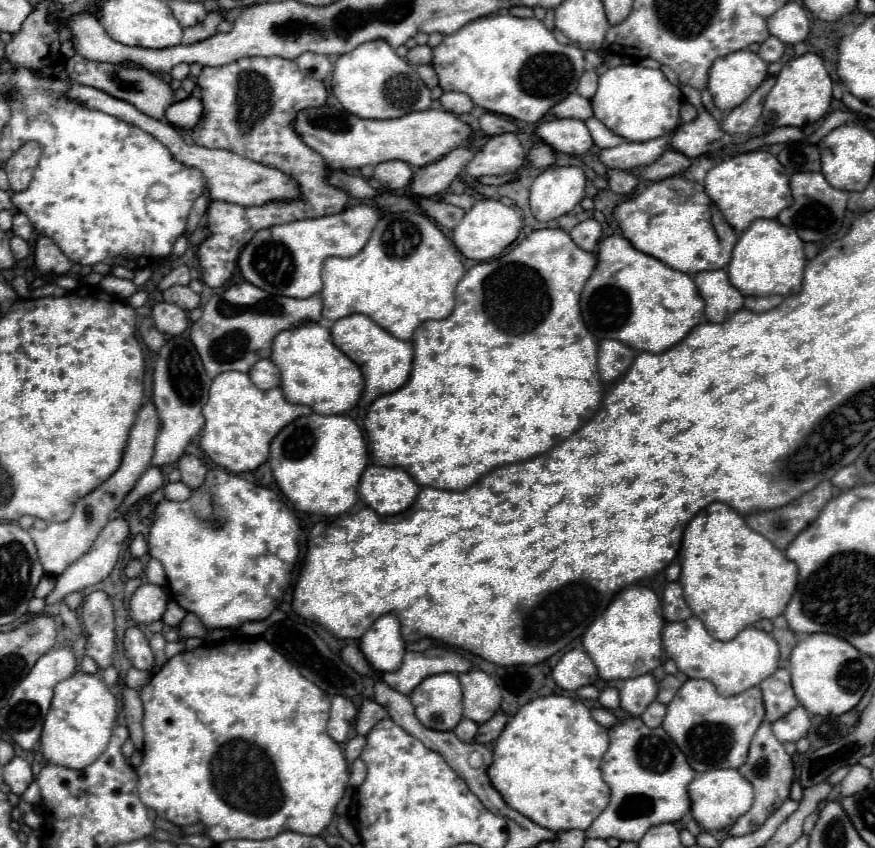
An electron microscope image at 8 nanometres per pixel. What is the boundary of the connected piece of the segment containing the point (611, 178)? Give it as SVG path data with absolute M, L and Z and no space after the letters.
M608 170L608 186L616 194L630 196L630 194L634 194L634 190L638 186L638 180L624 170Z

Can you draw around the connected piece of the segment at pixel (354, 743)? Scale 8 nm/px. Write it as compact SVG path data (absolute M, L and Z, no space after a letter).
M354 736L352 740L348 740L348 744L346 744L346 748L344 748L344 756L346 756L348 766L360 756L364 744L366 744L366 738L364 738L364 736Z

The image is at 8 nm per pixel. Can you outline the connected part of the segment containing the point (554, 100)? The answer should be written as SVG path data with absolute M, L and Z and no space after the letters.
M494 14L494 16L484 16L480 20L474 20L472 24L466 24L464 28L460 28L460 32L454 32L452 36L446 36L436 48L434 48L434 58L432 58L432 66L438 74L438 80L440 80L440 88L444 92L462 92L462 94L468 94L472 98L472 102L488 112L496 112L496 114L502 114L502 116L510 116L514 120L522 120L522 122L530 122L530 124L536 124L540 122L548 110L552 106L556 106L558 102L562 102L568 94L572 94L578 86L578 78L582 76L584 72L584 52L578 48L578 46L562 46L558 44L558 40L554 38L554 34L536 18L516 18L516 16L510 16L510 14Z

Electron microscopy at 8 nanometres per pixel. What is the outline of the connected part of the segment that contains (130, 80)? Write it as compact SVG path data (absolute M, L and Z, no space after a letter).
M74 54L66 62L66 72L72 82L104 90L110 96L126 100L126 102L134 104L140 112L144 112L152 118L158 118L158 120L164 120L164 110L174 102L172 88L158 74L152 74L144 68L136 68L136 66L128 66L128 64L102 64L102 62L92 62L92 60L86 60L86 58Z

